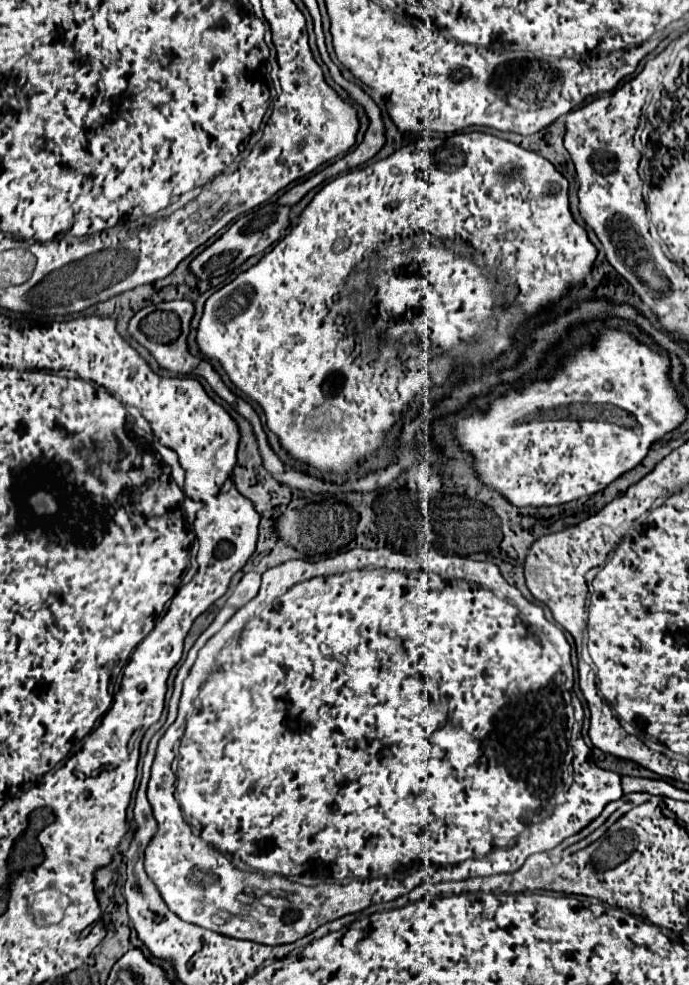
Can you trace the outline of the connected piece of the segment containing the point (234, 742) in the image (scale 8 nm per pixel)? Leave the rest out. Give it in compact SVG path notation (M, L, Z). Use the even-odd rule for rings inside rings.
M383 547L347 550L317 563L295 559L269 569L262 575L259 595L249 601L247 607L239 609L235 617L199 651L199 657L183 683L179 715L159 739L147 787L147 798L159 823L159 831L145 851L147 875L157 885L167 907L183 921L233 939L285 945L313 933L327 921L359 913L373 903L393 901L407 895L421 881L441 883L495 873L515 873L529 855L557 847L563 839L579 833L597 819L607 803L623 797L621 777L613 771L599 769L584 740L573 740L573 707L576 716L578 710L583 713L583 707L575 695L571 699L573 667L569 665L569 651L571 647L563 630L555 622L545 619L539 605L527 601L517 587L511 587L493 563L481 563L460 555L439 555L435 551L412 557ZM425 569L433 569L433 573L427 573ZM223 641L229 643L227 649L223 649ZM175 745L179 745L177 769ZM305 873L311 877L325 875L331 881L299 885L285 879ZM273 889L299 897L299 901L311 905L313 911L253 911L253 899L259 899Z

